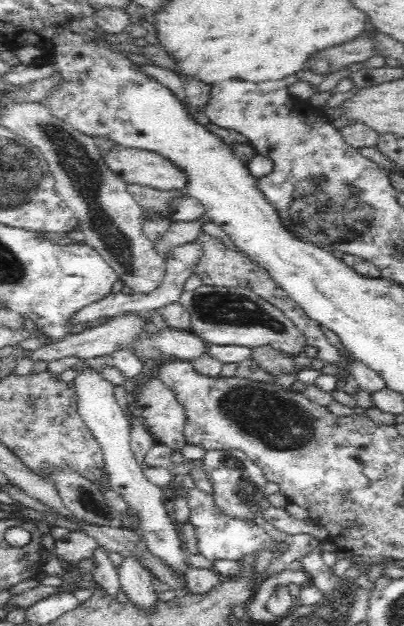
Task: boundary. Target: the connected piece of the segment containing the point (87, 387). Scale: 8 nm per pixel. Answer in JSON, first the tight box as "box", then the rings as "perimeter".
{"box":[71,359,214,574],"perimeter":[[[86,359],[78,360],[72,366],[72,370],[76,372],[76,378],[71,383],[76,393],[77,413],[100,445],[105,462],[105,473],[110,477],[109,488],[120,494],[127,505],[134,508],[138,514],[144,542],[152,554],[182,574],[188,567],[213,569],[214,562],[206,559],[202,553],[191,554],[184,549],[179,526],[174,525],[168,516],[162,489],[148,480],[131,451],[131,426],[124,416],[124,409],[117,403],[115,386],[107,374],[100,372],[100,369],[92,370],[88,367]]]}

